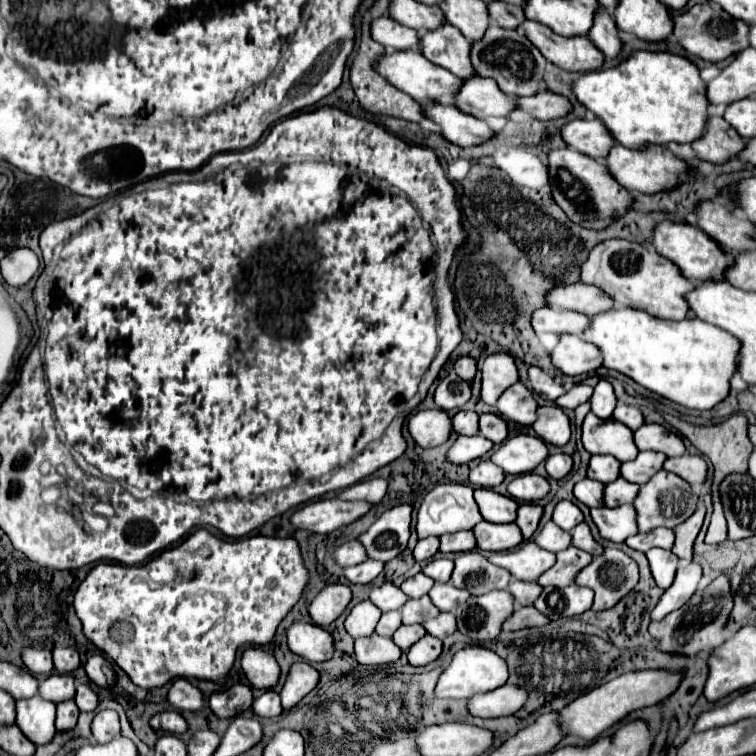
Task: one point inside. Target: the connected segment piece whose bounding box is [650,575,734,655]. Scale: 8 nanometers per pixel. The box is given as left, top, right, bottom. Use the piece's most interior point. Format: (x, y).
(699, 624)

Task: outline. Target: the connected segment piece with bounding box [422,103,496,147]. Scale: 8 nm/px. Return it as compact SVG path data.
M432 103L432 105L422 105L422 109L426 117L430 117L434 123L442 127L444 139L460 147L476 147L496 135L496 131L490 129L484 121L470 117L468 113L462 113L458 107Z

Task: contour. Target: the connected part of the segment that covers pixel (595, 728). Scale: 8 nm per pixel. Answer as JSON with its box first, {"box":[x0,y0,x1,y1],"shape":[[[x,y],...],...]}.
{"box":[560,669,684,741],"shape":[[[644,669],[644,671],[624,673],[624,675],[608,681],[606,685],[592,689],[584,697],[578,697],[578,701],[572,701],[570,705],[566,705],[560,711],[560,723],[566,731],[566,735],[580,735],[580,737],[592,741],[602,731],[612,727],[614,723],[622,721],[628,713],[632,713],[636,709],[642,709],[642,707],[658,705],[664,699],[668,699],[680,687],[682,675],[684,675],[682,671],[680,673],[670,673],[666,669]]]}

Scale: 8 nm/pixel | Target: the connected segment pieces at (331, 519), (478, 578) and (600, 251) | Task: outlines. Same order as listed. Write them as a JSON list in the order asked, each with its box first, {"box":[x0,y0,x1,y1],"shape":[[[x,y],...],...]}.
[{"box":[292,497,372,533],"shape":[[[338,497],[312,501],[292,515],[292,525],[312,533],[332,533],[354,523],[372,509],[368,501],[342,501]]]},{"box":[452,551,510,595],"shape":[[[466,551],[454,559],[456,567],[452,573],[452,583],[458,589],[466,589],[472,595],[484,595],[494,589],[506,589],[510,573],[502,567],[492,565],[482,553]]]},{"box":[580,239,694,321],"shape":[[[624,239],[604,241],[602,245],[596,245],[590,251],[586,263],[582,265],[580,277],[584,283],[596,285],[602,291],[606,291],[610,297],[614,297],[614,301],[620,307],[640,309],[652,313],[654,317],[672,319],[672,321],[680,321],[688,317],[690,307],[684,299],[686,293],[694,289],[694,283],[682,277],[680,269],[672,261],[662,257],[652,245],[630,243]]]}]

